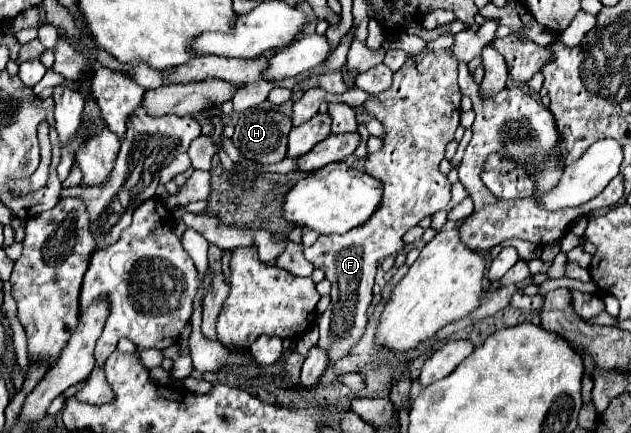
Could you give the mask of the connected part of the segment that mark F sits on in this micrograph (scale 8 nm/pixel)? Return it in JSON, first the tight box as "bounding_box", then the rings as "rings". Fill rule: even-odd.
{"bounding_box":[304,34,460,366],"rings":[[[452,34],[440,36],[434,42],[428,42],[428,52],[420,56],[410,56],[406,64],[394,72],[394,82],[392,88],[386,90],[384,94],[374,96],[374,100],[368,100],[364,106],[384,124],[384,146],[376,154],[368,154],[366,158],[366,172],[378,180],[384,182],[384,196],[380,210],[370,218],[364,226],[352,228],[350,232],[338,236],[320,236],[310,248],[304,248],[306,260],[310,260],[316,268],[324,270],[326,278],[332,282],[332,302],[326,308],[324,314],[318,318],[318,328],[320,328],[320,340],[318,346],[320,350],[328,352],[328,366],[334,366],[338,360],[350,354],[350,350],[358,344],[362,338],[368,316],[366,310],[372,300],[372,286],[374,286],[374,276],[378,264],[388,258],[390,254],[396,254],[404,248],[404,232],[408,232],[412,226],[418,226],[420,220],[426,216],[436,214],[438,210],[444,210],[450,202],[450,180],[440,172],[440,162],[444,158],[444,148],[446,144],[454,138],[454,132],[460,124],[460,88],[458,88],[458,62],[450,56],[450,46],[452,46]]]}

